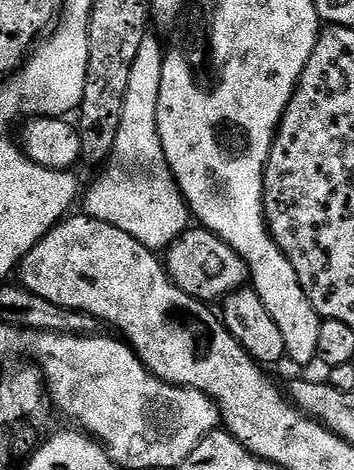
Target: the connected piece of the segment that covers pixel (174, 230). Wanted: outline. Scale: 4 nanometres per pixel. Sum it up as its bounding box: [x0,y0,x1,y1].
[81,33,189,253]

